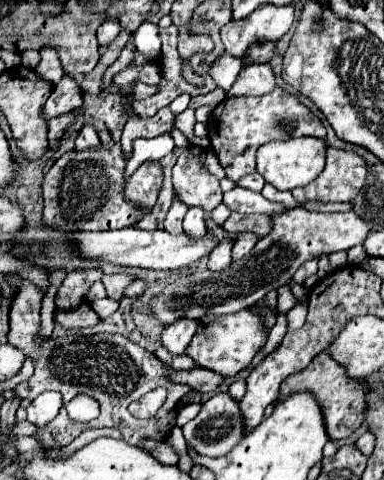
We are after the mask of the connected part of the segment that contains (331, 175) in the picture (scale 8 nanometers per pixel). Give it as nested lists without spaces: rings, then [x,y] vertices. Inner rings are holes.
[[[327,149],[327,165],[319,179],[311,181],[307,187],[295,188],[291,191],[293,197],[303,201],[351,201],[363,187],[367,179],[365,161],[353,151]]]

